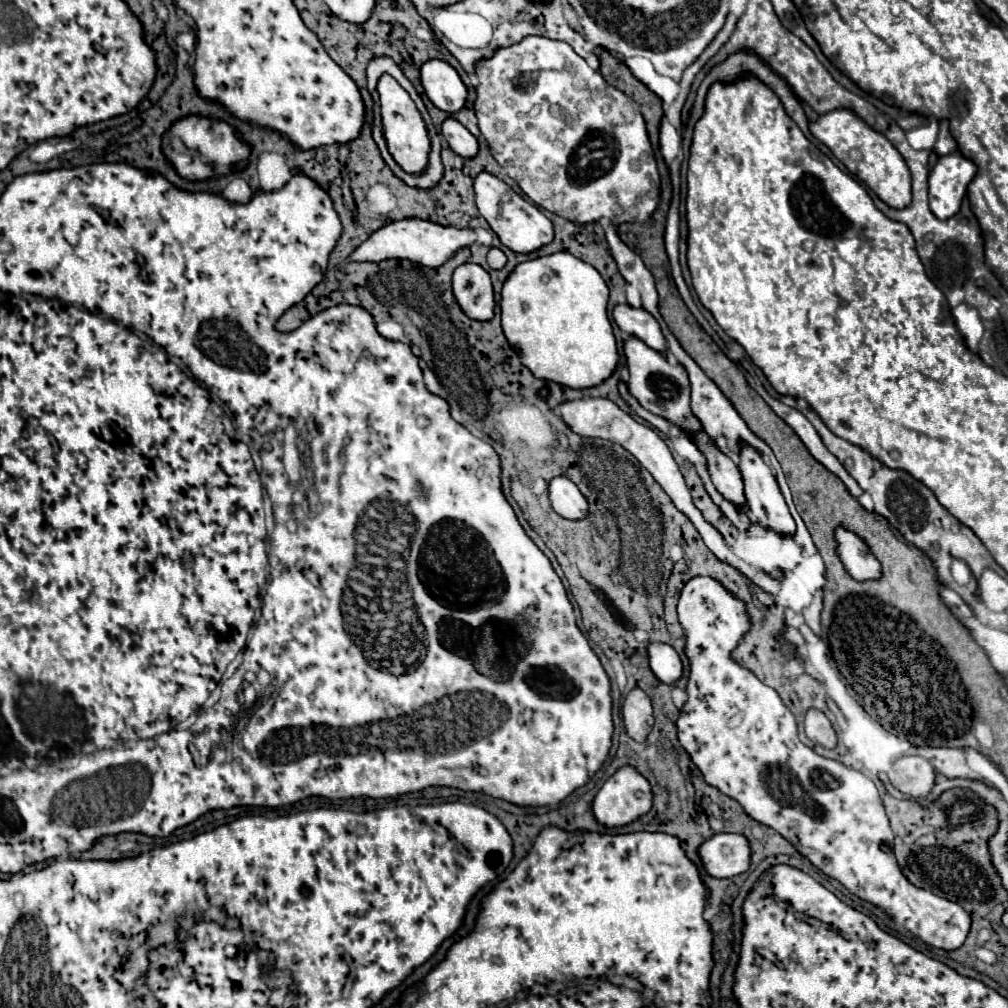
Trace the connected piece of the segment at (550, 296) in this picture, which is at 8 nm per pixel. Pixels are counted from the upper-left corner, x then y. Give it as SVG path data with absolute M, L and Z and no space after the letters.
M557 252L557 254L551 254L551 256L543 256L543 258L535 258L535 260L521 262L521 264L517 264L515 270L507 276L507 280L505 280L505 284L503 284L503 290L501 290L501 326L503 326L503 332L505 332L507 342L517 350L519 360L523 362L525 368L531 370L531 374L533 374L535 378L549 380L549 382L557 382L557 384L567 386L567 388L593 388L593 386L599 386L603 380L607 380L607 378L615 372L617 362L619 362L617 342L615 342L615 336L613 336L611 322L609 322L609 318L607 318L607 300L609 300L607 284L605 284L605 280L601 278L601 274L599 274L591 264L575 258L575 256L569 254L569 252Z

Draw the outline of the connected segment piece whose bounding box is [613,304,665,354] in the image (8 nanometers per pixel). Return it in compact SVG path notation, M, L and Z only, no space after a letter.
M619 304L613 310L613 320L627 336L635 336L643 340L649 348L661 354L665 352L665 338L661 326L647 310L637 310L629 304Z

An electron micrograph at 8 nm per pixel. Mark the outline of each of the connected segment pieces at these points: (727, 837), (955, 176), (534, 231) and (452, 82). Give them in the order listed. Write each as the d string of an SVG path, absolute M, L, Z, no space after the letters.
M717 834L701 844L699 854L705 870L715 878L731 878L751 866L751 848L741 834Z
M959 152L939 158L929 174L929 208L939 220L949 220L959 212L975 172L975 164Z
M481 172L475 178L475 202L477 202L481 216L491 226L491 230L513 252L525 252L525 254L535 252L553 240L551 220L537 206L527 202L513 188L509 188L503 180L499 180L497 176L493 176L489 172Z
M443 60L425 62L421 66L421 82L425 94L439 110L455 114L463 108L467 100L467 88L457 70L451 68L447 62Z

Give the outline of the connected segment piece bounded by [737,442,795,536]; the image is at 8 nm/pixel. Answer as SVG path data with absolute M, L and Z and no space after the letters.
M741 442L739 444L739 462L737 462L737 468L741 472L741 478L743 478L743 492L745 492L745 500L747 500L747 506L751 510L751 514L759 520L761 526L765 528L771 528L775 532L781 532L781 534L789 534L793 536L795 532L795 522L789 514L789 508L783 500L783 494L781 490L777 488L777 480L773 476L773 470L767 466L767 462L761 458L761 454L751 448L749 444Z

